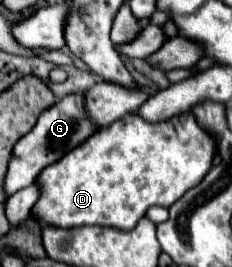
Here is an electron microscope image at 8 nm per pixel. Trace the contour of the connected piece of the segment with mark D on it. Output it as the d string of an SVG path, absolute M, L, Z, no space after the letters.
M131 113L95 131L85 143L39 173L39 199L31 217L61 229L99 225L129 231L151 205L171 207L187 189L195 187L211 169L213 155L215 139L197 125L191 113L161 123L147 123Z

